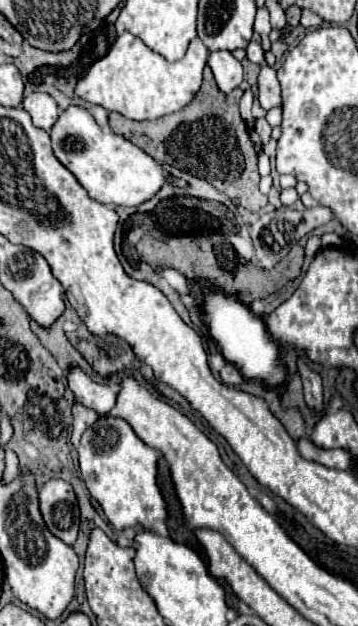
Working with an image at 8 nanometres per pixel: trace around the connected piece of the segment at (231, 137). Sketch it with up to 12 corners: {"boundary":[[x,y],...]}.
{"boundary":[[209,70],[193,102],[109,126],[153,160],[213,184],[249,212],[257,154]]}

